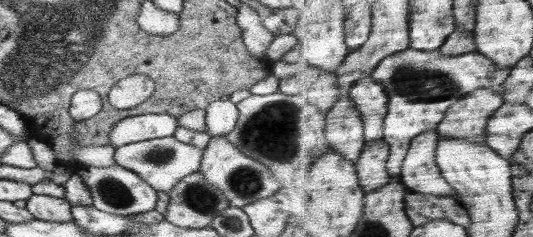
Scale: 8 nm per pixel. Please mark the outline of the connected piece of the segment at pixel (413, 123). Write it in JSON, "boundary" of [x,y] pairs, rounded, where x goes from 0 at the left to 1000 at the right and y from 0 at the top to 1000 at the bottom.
{"boundary":[[[767,203],[722,249],[698,325],[722,359],[734,409],[722,527],[722,591],[735,616],[735,654],[728,684],[735,743],[752,759],[758,675],[773,620],[773,595],[805,549],[822,544],[841,485],[842,460],[878,397],[901,371],[919,371],[947,405],[944,371],[961,321],[961,291],[942,291],[921,241],[899,211],[842,236],[824,211],[794,215]]]}

